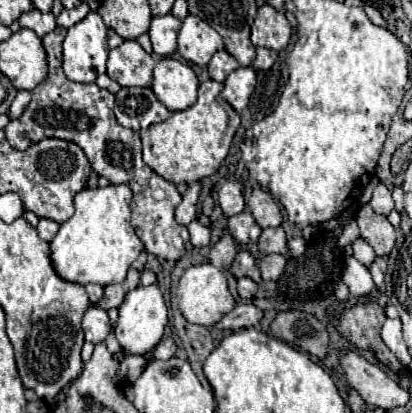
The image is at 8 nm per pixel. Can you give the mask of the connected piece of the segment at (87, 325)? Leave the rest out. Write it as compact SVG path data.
M90 306L82 318L82 330L86 334L86 340L90 340L92 344L104 342L108 332L110 332L110 320L108 314L96 306Z

